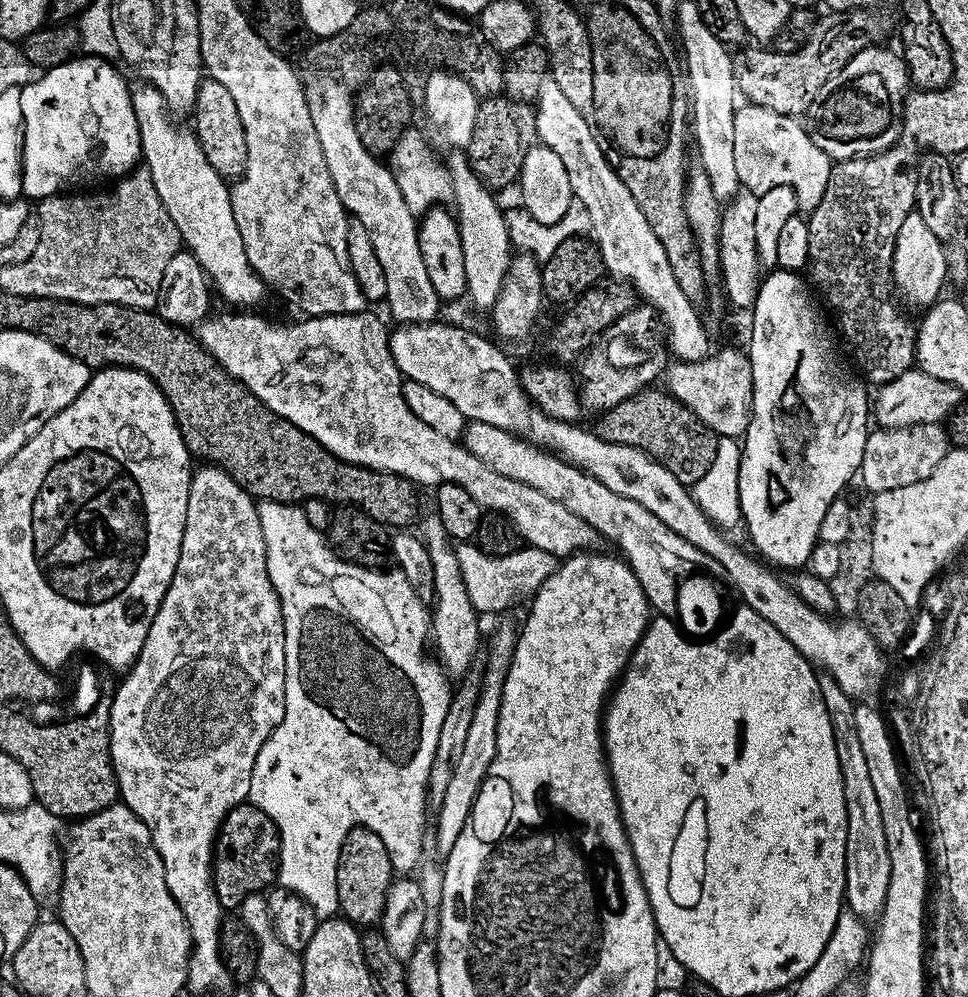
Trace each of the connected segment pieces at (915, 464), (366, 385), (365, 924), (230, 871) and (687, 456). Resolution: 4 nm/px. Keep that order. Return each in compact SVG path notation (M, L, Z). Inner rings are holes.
M941 423L890 429L876 428L869 431L858 476L859 479L862 478L863 486L874 496L887 490L902 489L928 478L951 448L949 433Z
M365 310L363 312L355 312L354 314L338 314L337 316L310 316L301 319L301 324L288 325L271 324L270 321L263 320L260 316L236 316L233 320L219 320L215 314L212 314L200 321L198 325L198 339L200 345L214 357L216 363L223 366L238 383L247 386L266 407L274 410L274 414L278 414L286 422L298 426L298 430L302 430L314 437L318 442L322 442L322 446L326 446L326 450L334 453L339 460L345 460L351 464L361 464L363 468L373 468L379 472L392 472L395 476L403 476L404 479L411 480L413 485L416 486L421 486L420 484L432 484L431 486L457 484L462 486L462 490L466 490L466 494L470 494L470 498L474 498L474 502L478 502L478 506L485 513L499 513L507 523L511 524L516 529L519 539L525 545L537 548L538 550L552 552L557 558L567 558L581 550L591 549L595 545L592 543L597 542L598 535L586 521L583 521L578 515L571 513L560 502L548 498L545 494L536 491L536 489L532 489L530 486L518 481L508 480L499 473L493 472L482 461L468 452L465 447L457 443L457 441L438 434L438 430L430 430L430 426L426 426L426 422L422 422L412 413L404 401L404 384L388 345L390 339L389 329L384 329L383 322L378 317L371 316L370 312Z
M352 828L342 842L336 863L336 906L339 915L364 930L379 925L386 906L387 891L393 881L394 869L382 838L369 828Z
M251 802L230 809L220 823L220 835L214 845L212 885L221 908L239 909L248 895L271 889L278 880L279 859L280 835L271 818Z
M649 386L605 411L599 417L601 420L598 435L611 444L634 446L638 450L642 450L654 462L666 466L666 470L670 470L670 474L674 474L674 478L678 478L678 482L682 482L686 486L694 486L700 481L702 474L706 474L706 470L710 470L710 462L714 462L714 454L718 450L718 436L704 425L686 405L677 401L667 391L659 392L657 388Z

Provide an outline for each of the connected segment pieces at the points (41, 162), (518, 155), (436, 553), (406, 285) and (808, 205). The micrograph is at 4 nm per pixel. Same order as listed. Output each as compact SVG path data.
M84 54L47 69L21 88L21 186L29 201L57 195L72 175L116 178L141 163L132 88L112 64Z
M502 94L479 101L472 138L466 147L468 164L487 186L499 190L519 179L522 162L539 141L536 109L531 103L513 103Z
M429 514L424 521L422 520L419 521L419 524L421 523L419 531L422 533L424 545L428 547L432 563L434 603L430 608L430 640L433 645L436 643L434 656L449 677L464 678L473 667L472 659L475 658L476 647L480 644L480 624L476 621L478 613L466 594L466 586L462 582L453 545L450 543L448 531L442 526L440 517Z
M336 80L307 81L304 90L314 130L318 130L318 143L322 145L322 158L326 158L326 170L330 170L330 182L338 190L344 211L370 230L370 242L386 277L384 300L393 318L404 326L433 323L439 317L436 315L442 301L430 283L430 274L426 274L426 262L422 262L417 213L410 210L391 167L362 146L356 129L353 93L348 93L347 83Z
M745 103L735 109L734 118L734 161L737 176L741 185L749 192L757 194L766 190L774 190L781 184L796 193L796 206L801 213L811 214L822 202L822 194L826 194L826 182L830 182L832 165L831 156L827 156L808 137L808 129L797 117L779 116L772 108L763 108L757 104Z

